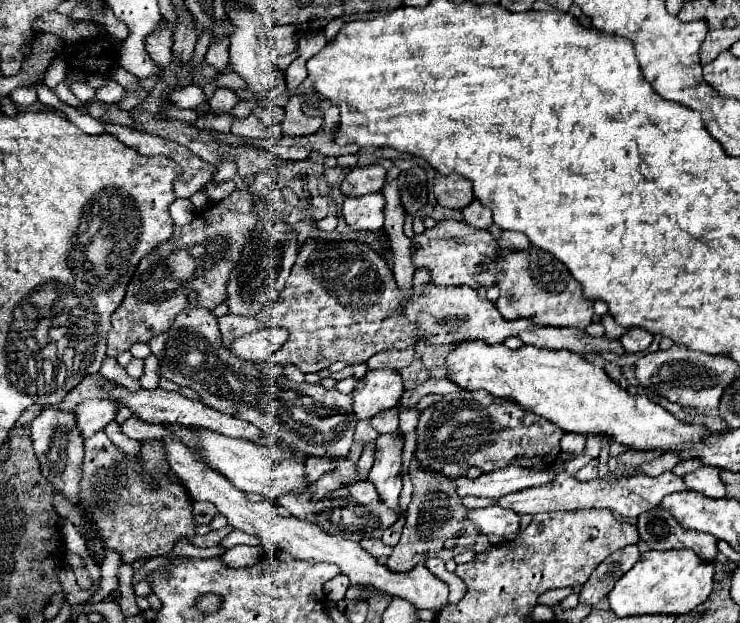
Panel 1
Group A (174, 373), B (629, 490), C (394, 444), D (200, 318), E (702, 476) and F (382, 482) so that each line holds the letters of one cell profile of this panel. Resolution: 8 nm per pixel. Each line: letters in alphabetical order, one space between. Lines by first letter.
A D
B
C F
E

